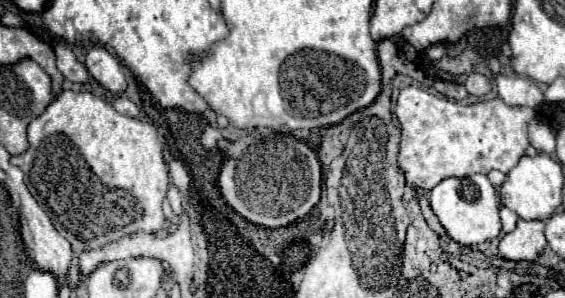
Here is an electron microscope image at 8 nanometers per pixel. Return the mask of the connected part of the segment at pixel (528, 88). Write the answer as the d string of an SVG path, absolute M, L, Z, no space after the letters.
M497 75L497 89L499 97L507 101L507 105L539 105L543 103L543 91L539 85L529 79L529 77L507 77L507 75Z

